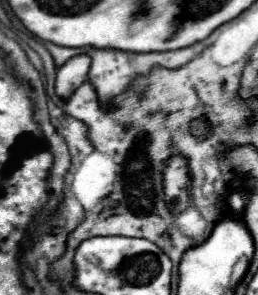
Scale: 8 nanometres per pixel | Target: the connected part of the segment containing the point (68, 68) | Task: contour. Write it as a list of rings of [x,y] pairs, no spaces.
[[[76,55],[68,59],[60,69],[56,77],[56,95],[66,99],[70,97],[84,81],[86,73],[90,71],[90,57],[88,55]]]

